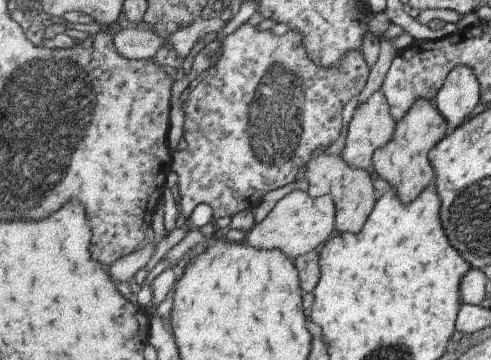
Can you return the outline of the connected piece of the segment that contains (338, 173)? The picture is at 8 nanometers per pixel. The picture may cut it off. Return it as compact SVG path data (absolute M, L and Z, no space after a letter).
M325 152L315 156L314 160L311 160L307 172L305 172L305 179L308 182L307 192L312 197L317 198L327 194L335 197L335 204L338 205L335 224L338 226L339 233L359 234L359 230L367 222L367 218L376 203L373 178L374 176L367 173L365 169L351 168L340 155L325 154Z

